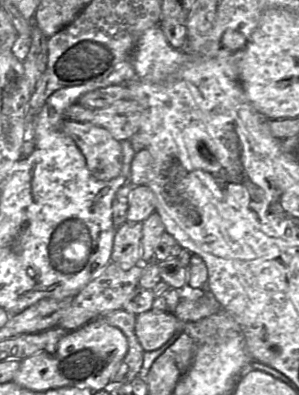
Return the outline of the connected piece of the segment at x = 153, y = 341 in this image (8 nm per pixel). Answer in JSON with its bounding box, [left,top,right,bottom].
[135,309,186,351]

